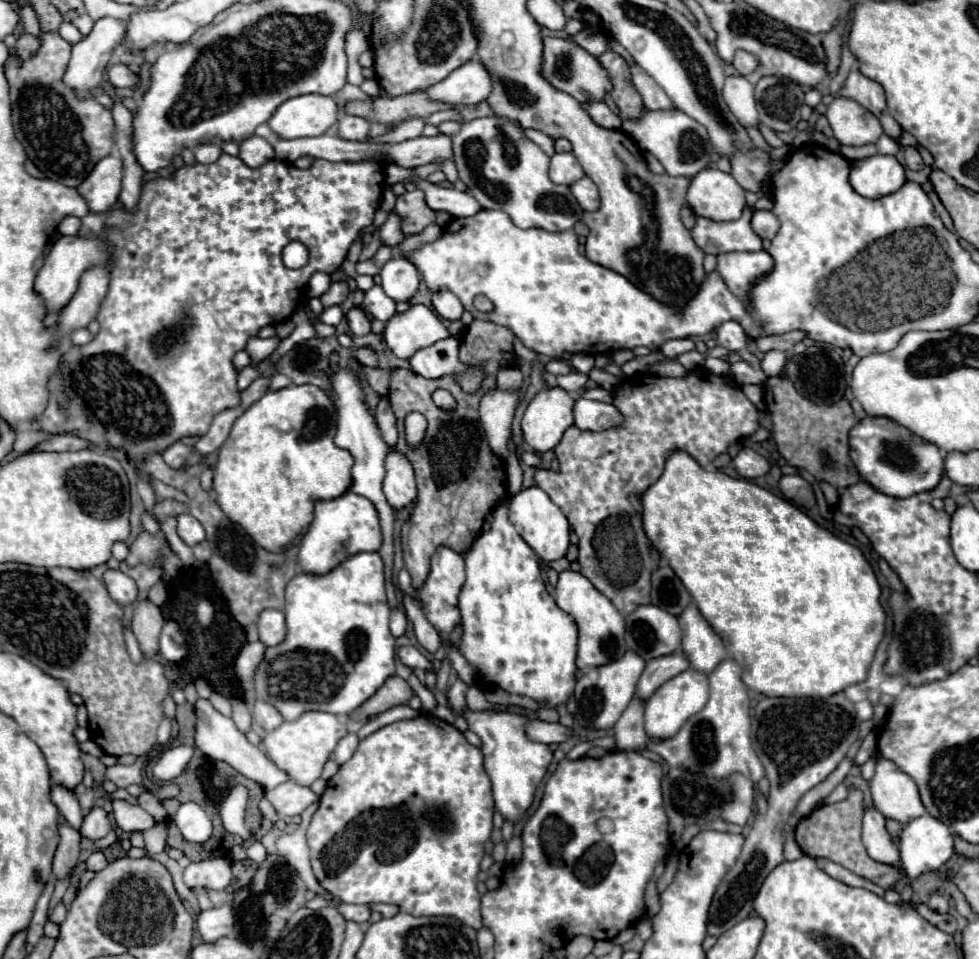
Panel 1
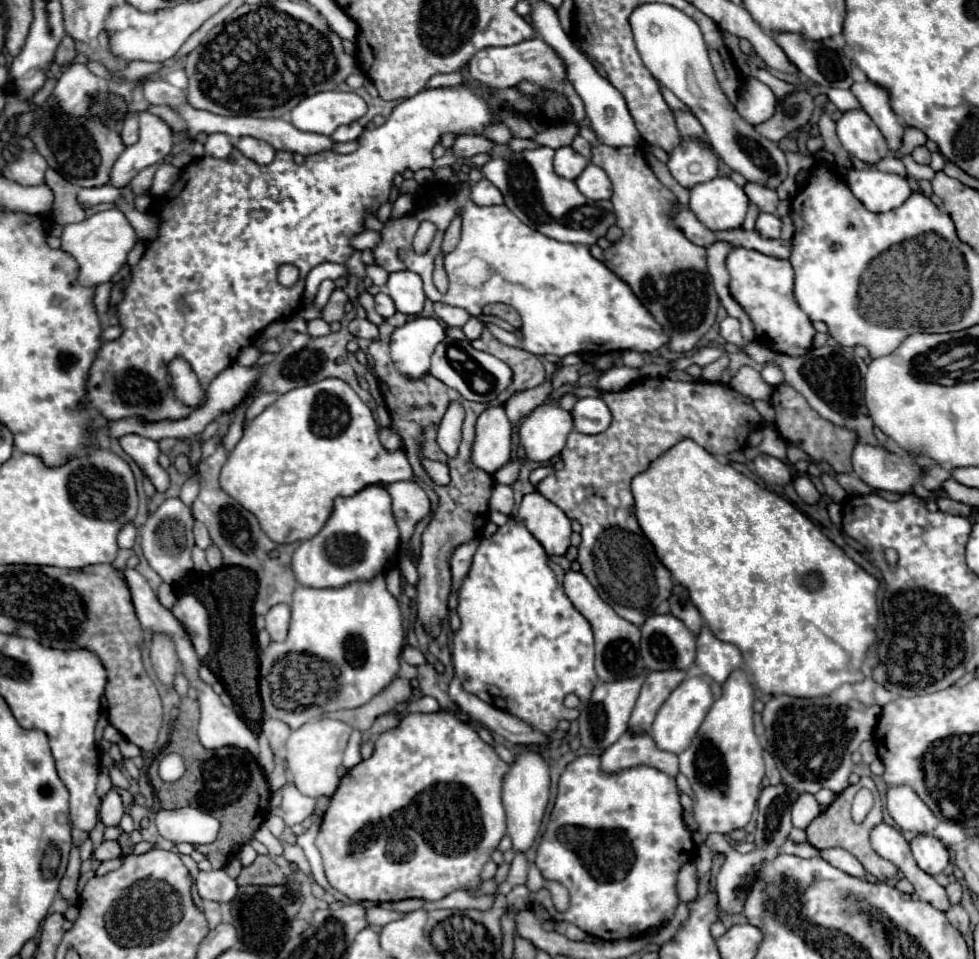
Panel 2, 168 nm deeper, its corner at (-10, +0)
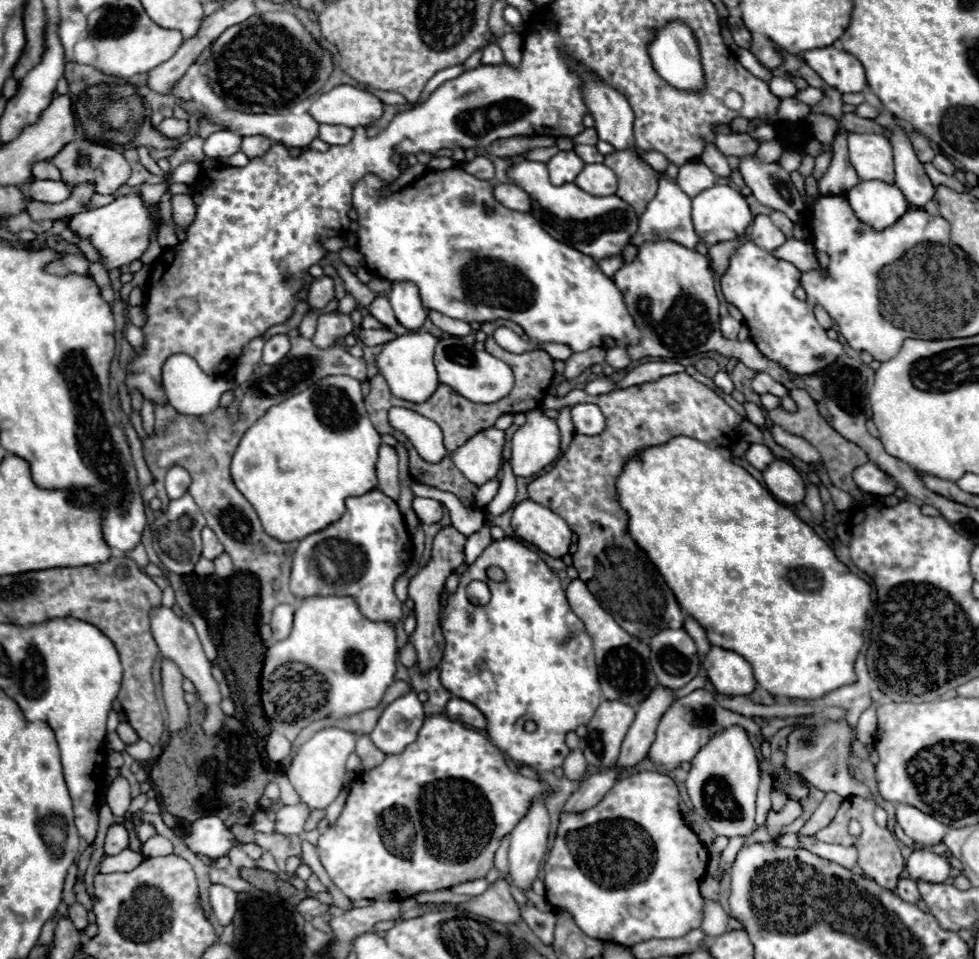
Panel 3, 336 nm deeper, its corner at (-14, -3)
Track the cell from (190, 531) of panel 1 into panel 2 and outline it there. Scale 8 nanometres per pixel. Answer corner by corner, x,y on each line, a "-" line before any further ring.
194,522
194,538
196,538
196,544
198,544
202,550
206,550
206,548
212,544
210,534
208,534
208,528
206,528
202,522

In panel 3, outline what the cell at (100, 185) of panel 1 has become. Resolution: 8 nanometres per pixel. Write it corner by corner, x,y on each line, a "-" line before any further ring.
164,119
158,127
156,127
164,137
184,137
190,129
188,121
180,121
180,119

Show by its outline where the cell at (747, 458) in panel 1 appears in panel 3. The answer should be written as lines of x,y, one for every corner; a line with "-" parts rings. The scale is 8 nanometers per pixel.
776,459
762,473
768,491
786,505
798,505
806,497
806,483
802,475
784,459

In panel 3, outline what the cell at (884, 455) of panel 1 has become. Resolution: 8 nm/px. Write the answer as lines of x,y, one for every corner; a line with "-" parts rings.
870,461
854,471
854,483
862,491
870,495
878,495
878,497
886,497
896,491
896,483
882,469
878,469
878,465

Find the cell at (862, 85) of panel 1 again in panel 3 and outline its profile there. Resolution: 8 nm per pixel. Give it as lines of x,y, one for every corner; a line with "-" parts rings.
892,129
894,147
894,167
896,167
896,187
902,191
906,201
914,207
924,207
936,193
930,183
924,165
918,161
904,129

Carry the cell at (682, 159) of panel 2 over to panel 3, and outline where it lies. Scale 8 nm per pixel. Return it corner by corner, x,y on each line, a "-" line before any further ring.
688,161
680,167
676,183
688,197
696,197
696,193
712,187
716,183
716,177
702,161

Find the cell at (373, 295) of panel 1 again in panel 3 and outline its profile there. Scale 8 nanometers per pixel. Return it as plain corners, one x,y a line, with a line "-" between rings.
378,295
378,297
370,303
368,311
370,311
370,315
372,315
374,319
378,319
378,321
380,321
384,327
388,327
388,329
392,329
394,325
398,325
398,321
396,321
396,317
394,317
394,311
392,311
392,307
390,307
390,301
388,301
388,297
384,297
384,295

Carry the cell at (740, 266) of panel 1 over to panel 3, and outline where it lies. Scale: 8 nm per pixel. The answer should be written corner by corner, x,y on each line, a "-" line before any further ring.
752,241
742,243
730,257
728,269
722,275
722,293
728,303
744,315
744,323
750,329
750,339
772,361
780,363
788,373
806,377
834,363
844,355
844,345
826,335
818,325
812,305
796,299
794,291
800,285
800,271
772,253
760,249

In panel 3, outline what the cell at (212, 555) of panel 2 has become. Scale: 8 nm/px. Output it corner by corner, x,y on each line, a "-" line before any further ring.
222,553
220,557
214,559
214,565
216,565
216,575
218,577
230,577
234,573
234,567
232,567
232,559
228,557
228,553

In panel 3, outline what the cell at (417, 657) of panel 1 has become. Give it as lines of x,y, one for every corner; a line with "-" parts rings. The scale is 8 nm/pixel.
406,643
406,645
398,651
398,659
400,659
400,663
402,663
404,667
414,667
414,665
416,665
416,649
414,649
410,643

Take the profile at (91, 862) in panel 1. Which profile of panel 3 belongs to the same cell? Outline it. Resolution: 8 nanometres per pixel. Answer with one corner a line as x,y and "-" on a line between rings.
112,823
106,833
106,855
116,855
128,847
128,831
122,823

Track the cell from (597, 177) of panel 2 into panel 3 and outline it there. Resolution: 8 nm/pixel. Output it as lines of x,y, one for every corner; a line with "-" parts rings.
604,163
584,165
580,175
574,179
574,183
592,195
614,195
616,193
616,175

